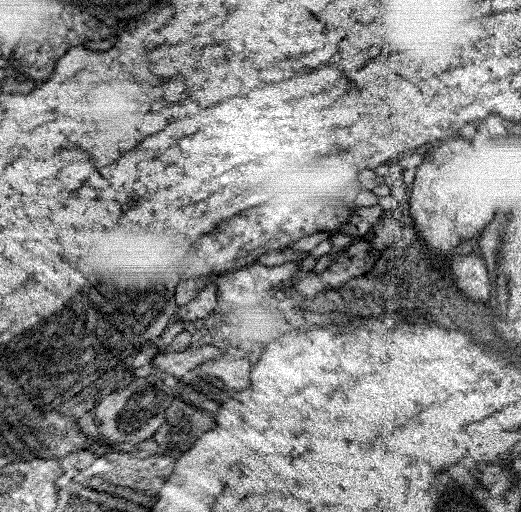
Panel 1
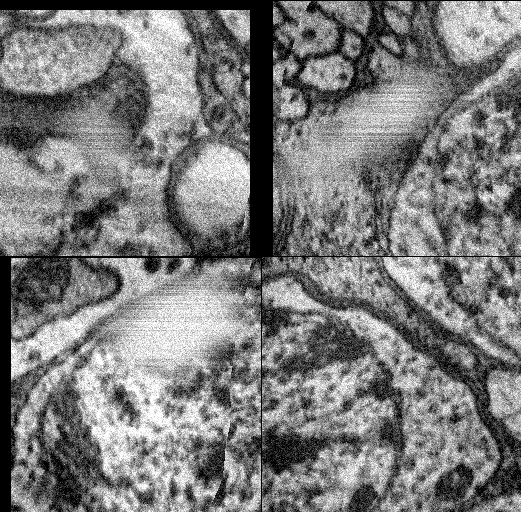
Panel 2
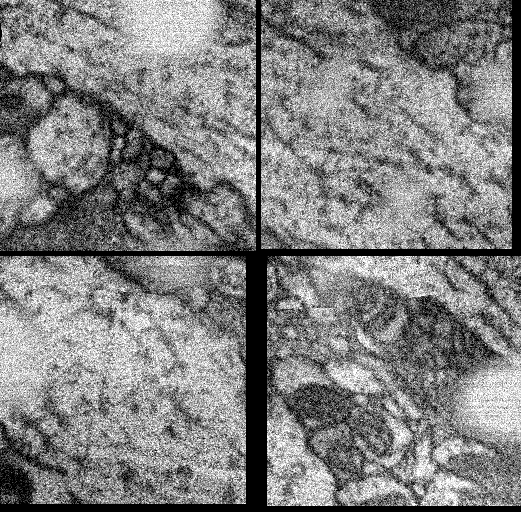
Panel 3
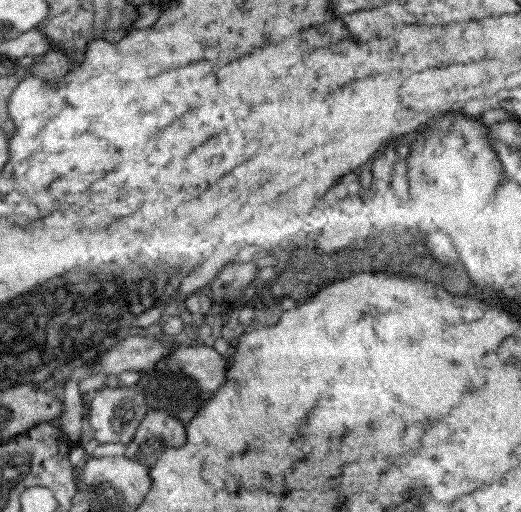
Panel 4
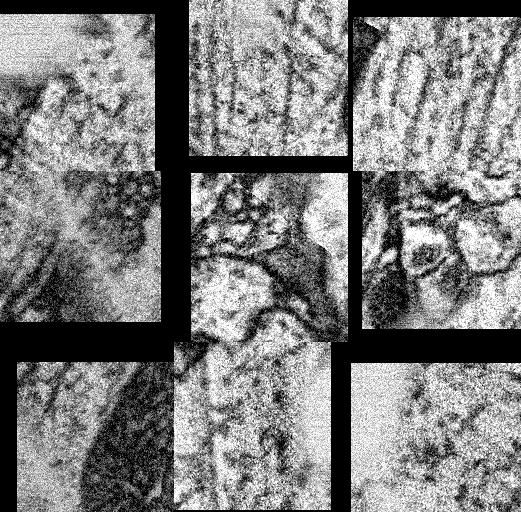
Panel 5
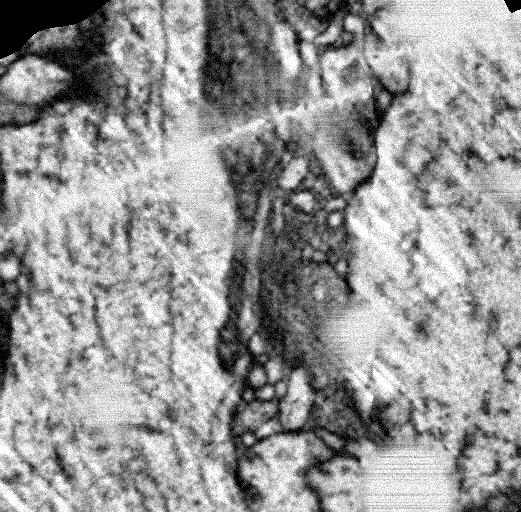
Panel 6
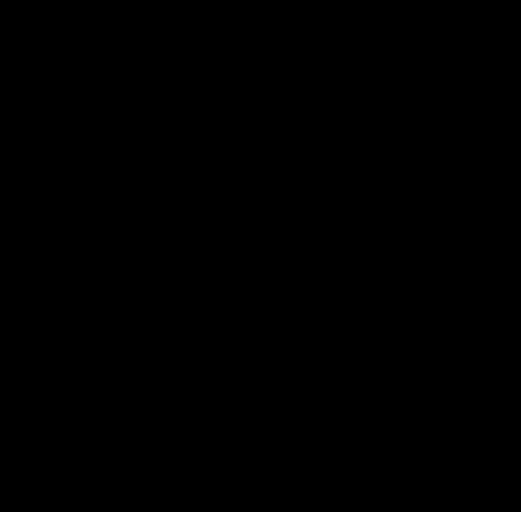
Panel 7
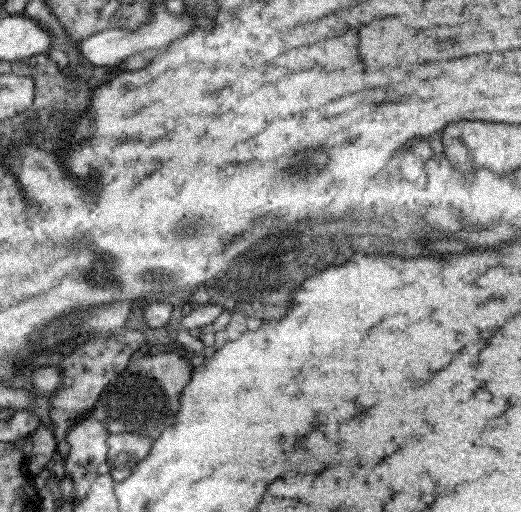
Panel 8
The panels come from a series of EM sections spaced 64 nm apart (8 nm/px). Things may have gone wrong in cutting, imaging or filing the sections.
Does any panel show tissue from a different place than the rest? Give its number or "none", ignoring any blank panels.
2

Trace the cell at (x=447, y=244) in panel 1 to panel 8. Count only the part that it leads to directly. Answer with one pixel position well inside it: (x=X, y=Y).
(x=469, y=144)

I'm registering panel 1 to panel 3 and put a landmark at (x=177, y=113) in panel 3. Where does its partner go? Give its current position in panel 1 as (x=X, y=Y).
(x=355, y=140)

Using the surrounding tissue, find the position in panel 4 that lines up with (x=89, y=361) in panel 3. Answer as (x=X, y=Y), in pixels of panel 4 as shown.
(x=393, y=400)

